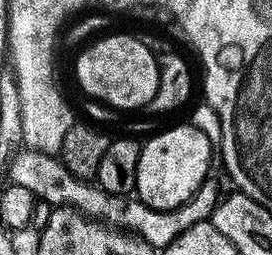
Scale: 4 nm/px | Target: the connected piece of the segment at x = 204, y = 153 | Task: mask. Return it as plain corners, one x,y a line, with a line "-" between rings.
190,122
175,124
164,132
159,132
148,144
141,147
141,158
137,166
137,182
135,192
138,199
157,209
168,212
171,208
179,208
208,179
211,168
211,143
201,130
197,130

